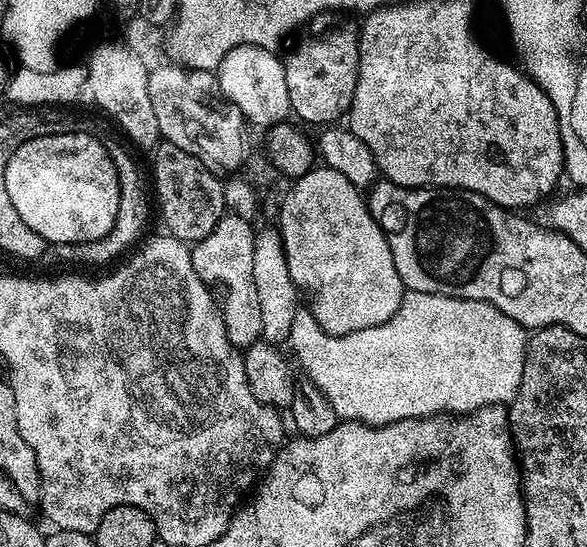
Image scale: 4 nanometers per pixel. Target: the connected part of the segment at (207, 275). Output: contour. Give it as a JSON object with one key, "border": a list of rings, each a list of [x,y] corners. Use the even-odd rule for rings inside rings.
{"border":[[[234,212],[224,213],[223,218],[201,241],[190,247],[193,268],[197,276],[208,284],[216,284],[223,289],[221,313],[227,335],[233,345],[246,348],[262,339],[260,301],[257,300],[256,285],[253,284],[253,246],[256,227],[247,223],[244,215]]]}

